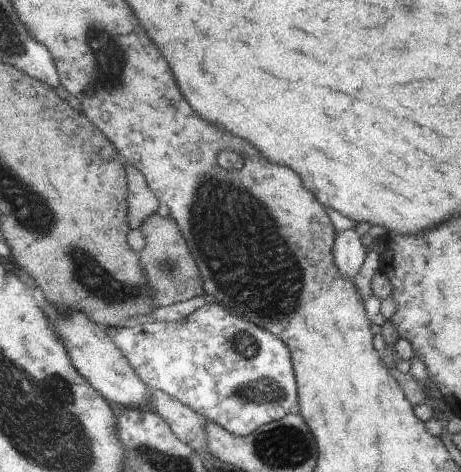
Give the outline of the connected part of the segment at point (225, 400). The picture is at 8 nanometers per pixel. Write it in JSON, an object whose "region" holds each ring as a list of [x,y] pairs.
{"region":[[[219,302],[206,303],[175,322],[155,321],[143,325],[110,328],[107,333],[119,345],[149,385],[164,390],[187,404],[198,416],[219,424],[234,436],[248,436],[265,424],[282,420],[287,414],[300,415],[297,382],[288,346],[274,334],[252,324]]]}

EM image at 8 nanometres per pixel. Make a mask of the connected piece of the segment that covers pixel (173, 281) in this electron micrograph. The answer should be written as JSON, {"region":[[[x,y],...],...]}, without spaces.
{"region":[[[157,213],[144,222],[142,232],[148,240],[148,246],[139,255],[144,270],[152,282],[152,288],[157,292],[156,306],[162,308],[200,296],[205,289],[202,288],[202,273],[191,255],[187,237],[184,236],[178,222],[173,217],[168,218]]]}

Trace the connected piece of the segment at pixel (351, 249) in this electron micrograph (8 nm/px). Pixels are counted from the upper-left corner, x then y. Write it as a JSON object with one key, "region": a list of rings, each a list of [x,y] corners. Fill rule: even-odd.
{"region":[[[348,229],[336,235],[332,258],[342,278],[350,278],[354,281],[368,256],[369,248],[362,244],[360,238],[360,234],[355,229]]]}

